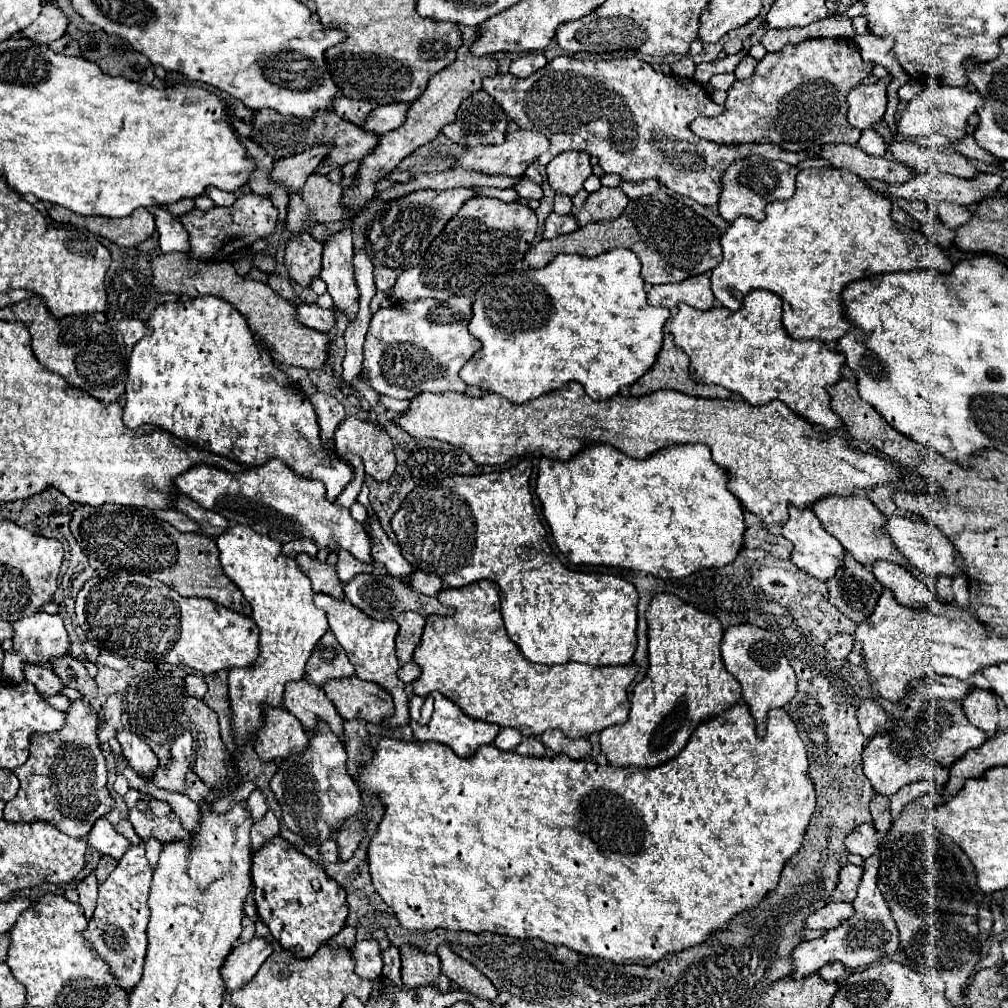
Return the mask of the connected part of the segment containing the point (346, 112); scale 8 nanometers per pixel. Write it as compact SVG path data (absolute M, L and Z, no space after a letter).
M337 97L333 111L339 117L343 117L343 119L355 123L355 125L363 125L365 117L371 111L371 103L369 101L353 101L353 99L347 99L347 97Z

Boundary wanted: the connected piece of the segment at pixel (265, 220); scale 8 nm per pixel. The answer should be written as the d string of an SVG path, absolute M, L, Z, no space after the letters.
M245 193L241 195L231 207L213 207L209 211L193 209L179 217L181 225L189 233L189 259L193 261L223 261L231 255L235 255L241 249L249 249L255 241L267 239L271 233L275 233L275 227L279 223L279 211L273 207L273 201L269 195L255 195Z

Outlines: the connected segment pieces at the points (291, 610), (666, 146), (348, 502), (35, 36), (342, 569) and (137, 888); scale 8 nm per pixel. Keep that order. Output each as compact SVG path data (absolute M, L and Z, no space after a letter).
M235 525L217 537L221 565L225 575L239 585L253 607L253 621L261 629L261 653L251 667L229 671L231 717L237 733L237 745L261 727L261 703L281 705L283 689L289 681L305 675L305 663L317 641L329 631L327 615L313 605L313 589L307 575L301 573L293 557L285 557L277 539L255 533L251 527Z
M555 57L543 69L537 69L531 77L525 79L513 77L511 73L497 73L495 77L485 77L483 89L491 93L495 101L499 101L503 111L517 123L519 129L543 133L551 141L549 149L537 159L541 165L547 165L553 157L557 157L563 151L585 151L591 157L599 159L599 165L605 173L619 173L623 181L645 181L655 177L667 189L709 207L717 205L721 175L727 169L727 165L731 165L731 161L759 153L767 159L777 159L789 165L797 165L799 161L809 157L807 153L791 153L771 143L719 145L697 137L691 131L691 123L697 117L721 115L725 107L717 105L701 83L687 77L655 71L649 63L637 57L601 59L601 61Z
M345 455L345 459L351 461L351 465L353 465L353 469L355 469L355 475L353 475L353 479L349 481L349 485L345 487L345 491L337 497L335 503L341 505L341 507L351 507L351 505L357 501L357 495L359 495L359 491L361 491L361 483L363 483L365 471L363 471L363 463L359 461L359 457L355 457L355 455Z
M43 5L37 21L31 23L29 27L25 27L21 31L21 35L31 41L47 45L47 43L63 37L65 29L67 29L67 17L63 15L63 11L57 5Z
M339 551L337 553L337 575L339 575L339 579L345 583L345 581L351 581L351 577L355 577L355 575L359 575L359 573L371 573L373 571L373 563L363 563L363 561L359 561L359 559L355 559L355 557L351 557L351 553L347 553L347 551Z
M129 847L115 871L107 877L105 883L99 885L95 913L89 919L89 927L83 931L85 937L93 943L93 947L101 953L101 957L111 965L113 973L117 973L117 981L119 985L123 985L123 989L133 989L143 973L143 957L147 951L147 897L151 875L153 869L145 859L145 847Z

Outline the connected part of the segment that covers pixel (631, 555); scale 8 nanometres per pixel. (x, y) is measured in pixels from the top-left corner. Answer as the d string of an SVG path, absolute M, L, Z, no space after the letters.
M589 441L581 451L577 451L569 461L557 461L557 459L541 459L539 461L539 477L537 477L537 495L543 503L543 515L551 527L553 539L559 547L559 551L575 565L607 565L607 567L623 567L623 569L633 569L633 571L645 571L655 577L671 579L671 577L687 577L699 569L707 567L723 567L731 561L735 561L735 553L739 553L743 545L743 507L735 495L731 495L727 489L727 473L725 469L717 467L711 459L711 451L703 443L685 443L685 445L671 445L665 447L647 459L631 459L617 451L615 447L599 441Z

